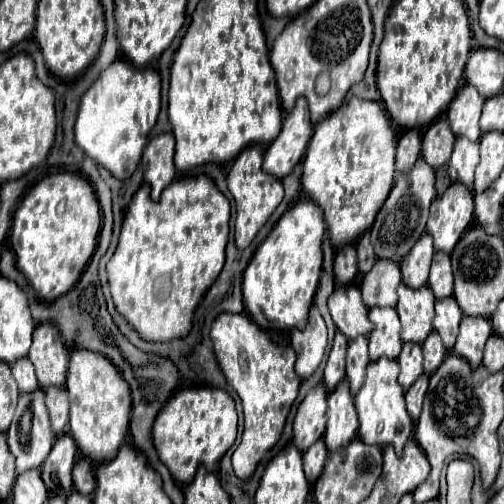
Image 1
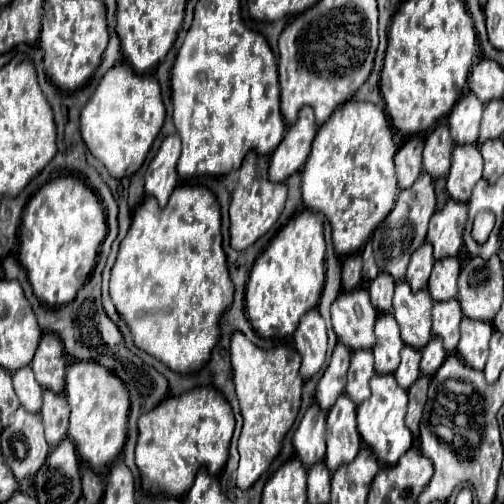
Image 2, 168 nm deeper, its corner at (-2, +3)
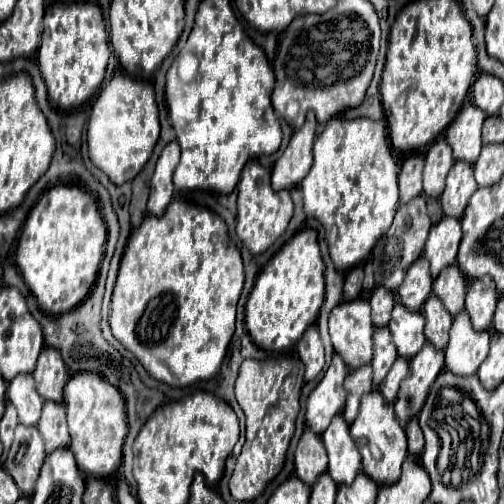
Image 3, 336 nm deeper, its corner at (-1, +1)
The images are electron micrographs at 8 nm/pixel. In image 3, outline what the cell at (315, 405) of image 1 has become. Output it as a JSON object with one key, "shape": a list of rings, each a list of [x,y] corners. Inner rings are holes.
{"shape":[[[305,430],[295,450],[295,476],[301,478],[307,486],[313,486],[313,482],[317,482],[325,470],[327,450],[315,432]]]}

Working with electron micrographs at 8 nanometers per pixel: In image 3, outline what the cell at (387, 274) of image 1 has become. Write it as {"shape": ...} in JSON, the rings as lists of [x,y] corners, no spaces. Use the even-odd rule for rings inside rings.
{"shape":[[[375,288],[371,294],[371,318],[373,318],[373,326],[387,326],[389,318],[391,318],[391,310],[395,306],[395,294],[391,290],[385,288]]]}

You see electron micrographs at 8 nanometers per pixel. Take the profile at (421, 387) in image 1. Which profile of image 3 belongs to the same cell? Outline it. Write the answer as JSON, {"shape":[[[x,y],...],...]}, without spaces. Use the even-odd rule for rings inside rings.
{"shape":[[[413,418],[407,426],[407,448],[409,448],[409,454],[411,456],[419,456],[423,452],[423,446],[425,446],[425,440],[423,440],[423,432],[417,424],[417,418]]]}

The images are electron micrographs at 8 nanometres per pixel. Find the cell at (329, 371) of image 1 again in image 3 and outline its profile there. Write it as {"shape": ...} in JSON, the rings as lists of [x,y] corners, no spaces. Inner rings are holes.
{"shape":[[[335,354],[323,380],[317,384],[317,388],[307,398],[305,420],[307,420],[307,426],[319,436],[325,432],[325,428],[333,420],[333,414],[343,412],[343,406],[345,406],[343,380],[347,372],[349,368],[341,360],[341,356]]]}

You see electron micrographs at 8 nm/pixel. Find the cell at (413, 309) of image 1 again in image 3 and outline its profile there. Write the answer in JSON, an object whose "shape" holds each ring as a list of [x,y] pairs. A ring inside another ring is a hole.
{"shape":[[[399,302],[395,304],[389,330],[393,334],[393,342],[399,356],[413,358],[421,350],[421,346],[427,342],[423,328],[425,328],[425,318],[421,312],[413,314],[403,304]]]}

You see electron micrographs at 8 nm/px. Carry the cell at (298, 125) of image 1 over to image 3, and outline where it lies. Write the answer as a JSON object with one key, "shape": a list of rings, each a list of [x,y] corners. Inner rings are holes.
{"shape":[[[307,112],[307,120],[305,120],[303,128],[299,128],[293,134],[287,150],[281,154],[281,158],[277,160],[277,164],[273,168],[271,186],[275,192],[295,188],[311,170],[311,166],[313,166],[311,148],[313,148],[313,140],[315,140],[315,130],[317,130],[315,114]]]}

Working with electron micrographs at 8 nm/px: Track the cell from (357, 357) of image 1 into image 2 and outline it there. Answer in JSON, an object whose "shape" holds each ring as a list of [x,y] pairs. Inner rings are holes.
{"shape":[[[354,350],[348,370],[346,394],[354,404],[360,404],[370,396],[368,380],[374,376],[374,356],[372,350]]]}

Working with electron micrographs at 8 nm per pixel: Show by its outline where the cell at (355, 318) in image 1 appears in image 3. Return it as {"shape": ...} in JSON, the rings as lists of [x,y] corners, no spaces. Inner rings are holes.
{"shape":[[[367,300],[341,302],[329,316],[329,334],[335,352],[355,370],[373,360],[373,322]]]}

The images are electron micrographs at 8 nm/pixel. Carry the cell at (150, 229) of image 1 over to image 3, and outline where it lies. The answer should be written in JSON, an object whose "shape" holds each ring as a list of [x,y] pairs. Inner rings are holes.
{"shape":[[[173,200],[161,218],[145,216],[127,242],[111,298],[111,332],[157,382],[185,388],[199,380],[209,380],[219,372],[231,344],[243,282],[241,252],[229,238],[225,220],[221,216],[215,220],[215,214],[207,208]]]}

